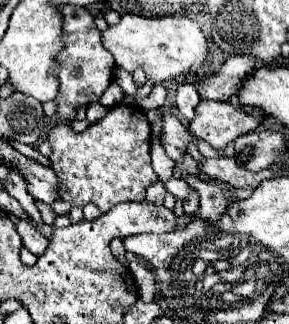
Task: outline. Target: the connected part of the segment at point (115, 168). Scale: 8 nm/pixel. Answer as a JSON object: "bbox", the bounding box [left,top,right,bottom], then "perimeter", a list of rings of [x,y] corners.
{"bbox":[48,104,158,212],"perimeter":[[[118,104],[102,120],[84,132],[74,132],[68,122],[56,124],[48,142],[52,146],[52,168],[58,174],[60,196],[74,206],[96,204],[100,212],[108,212],[120,202],[140,202],[146,188],[158,176],[150,164],[150,124],[140,108]]]}

